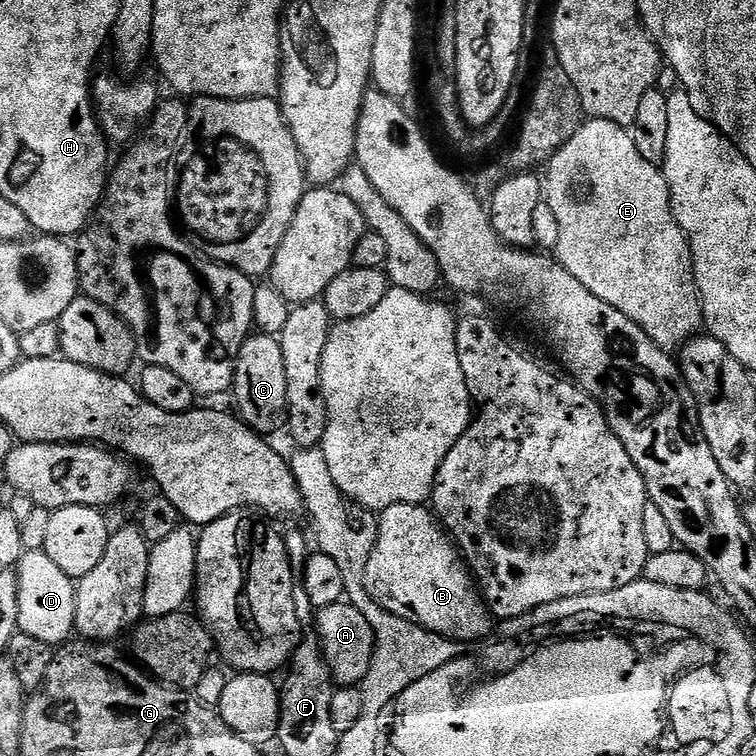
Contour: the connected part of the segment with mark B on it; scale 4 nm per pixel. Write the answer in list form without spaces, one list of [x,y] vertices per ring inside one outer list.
[[[399,504],[379,513],[378,538],[370,554],[370,562],[366,562],[364,584],[387,612],[448,640],[479,642],[494,631],[494,617],[460,549],[444,525],[423,504]]]

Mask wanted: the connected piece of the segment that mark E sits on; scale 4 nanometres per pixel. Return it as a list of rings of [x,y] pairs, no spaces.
[[[595,118],[585,119],[584,123],[557,152],[552,155],[552,159],[546,165],[548,180],[546,176],[546,202],[554,209],[554,214],[558,218],[558,246],[554,250],[554,259],[561,264],[590,294],[602,298],[602,302],[610,302],[614,310],[622,310],[626,318],[630,318],[648,337],[650,337],[659,348],[665,350],[679,350],[697,335],[705,327],[704,307],[700,301],[700,291],[696,285],[696,275],[692,265],[692,251],[688,245],[688,236],[678,226],[678,222],[672,213],[672,199],[670,198],[670,186],[666,182],[663,171],[657,165],[652,164],[638,150],[634,142],[632,132],[625,125],[615,124],[609,120],[598,120]]]

